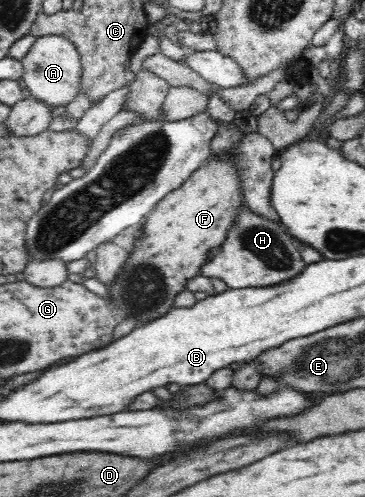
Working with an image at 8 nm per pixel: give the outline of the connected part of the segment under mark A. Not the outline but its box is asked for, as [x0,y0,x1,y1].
[21,35,82,107]

